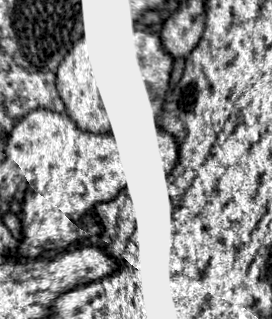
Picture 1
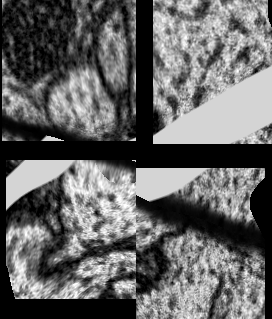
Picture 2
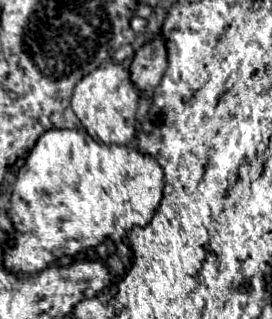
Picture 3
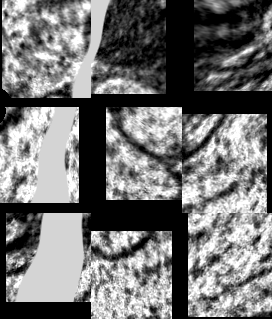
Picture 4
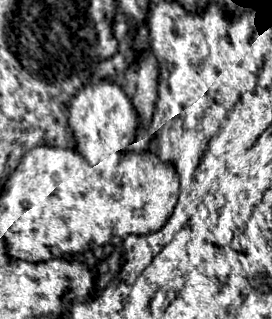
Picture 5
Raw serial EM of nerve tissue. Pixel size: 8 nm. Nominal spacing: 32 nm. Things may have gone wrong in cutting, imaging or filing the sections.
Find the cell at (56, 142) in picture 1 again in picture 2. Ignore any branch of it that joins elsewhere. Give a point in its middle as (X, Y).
(113, 201)

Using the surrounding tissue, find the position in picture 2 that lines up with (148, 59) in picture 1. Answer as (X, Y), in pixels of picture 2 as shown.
(100, 102)

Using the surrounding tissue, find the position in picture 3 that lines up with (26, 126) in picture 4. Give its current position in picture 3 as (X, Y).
(36, 173)

